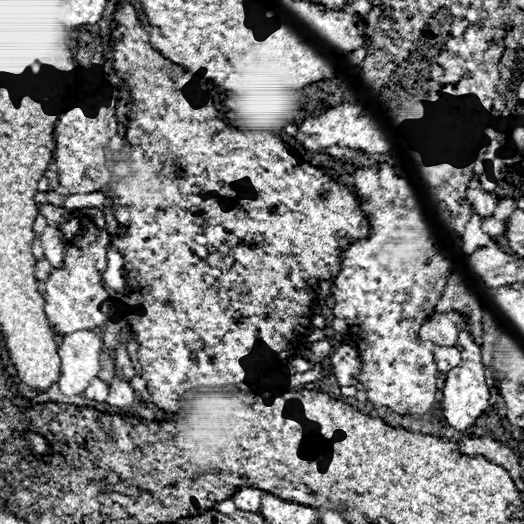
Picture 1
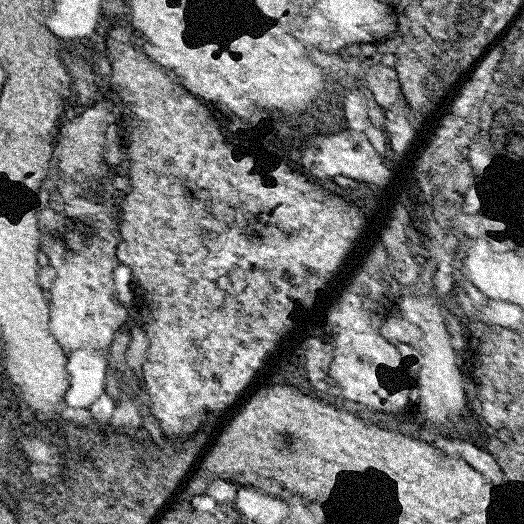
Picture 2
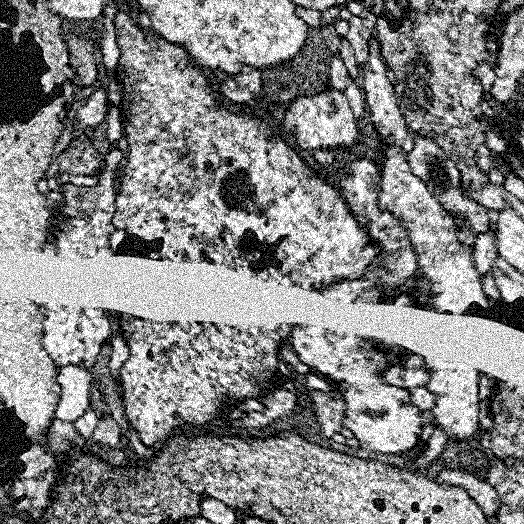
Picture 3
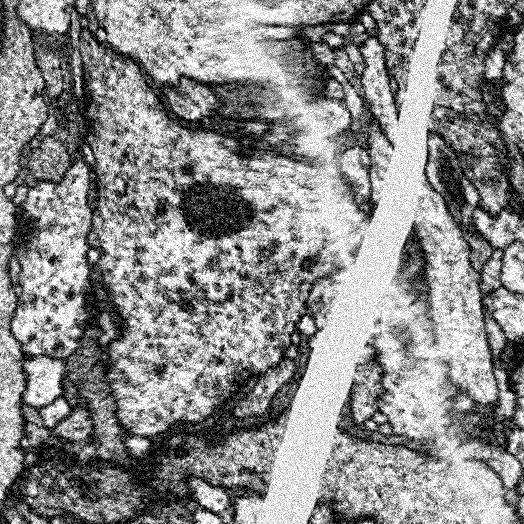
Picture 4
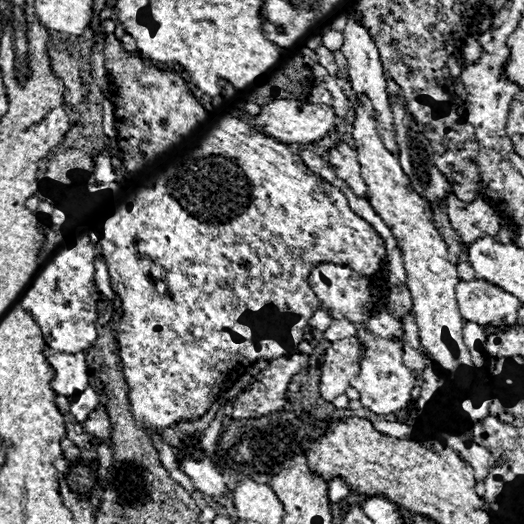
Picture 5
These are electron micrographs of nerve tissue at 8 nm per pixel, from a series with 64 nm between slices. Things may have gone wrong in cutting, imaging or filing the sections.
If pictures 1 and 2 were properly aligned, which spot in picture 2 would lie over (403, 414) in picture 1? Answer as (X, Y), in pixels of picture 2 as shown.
(377, 413)

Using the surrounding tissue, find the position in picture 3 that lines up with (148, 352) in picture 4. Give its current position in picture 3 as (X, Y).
(144, 366)

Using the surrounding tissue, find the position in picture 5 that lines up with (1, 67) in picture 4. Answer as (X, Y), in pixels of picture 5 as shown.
(23, 74)

